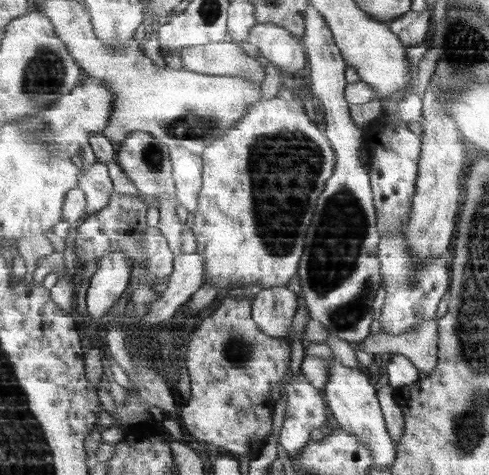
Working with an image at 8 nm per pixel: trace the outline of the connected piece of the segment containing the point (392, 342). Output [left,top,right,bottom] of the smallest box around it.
[356,318,437,375]

